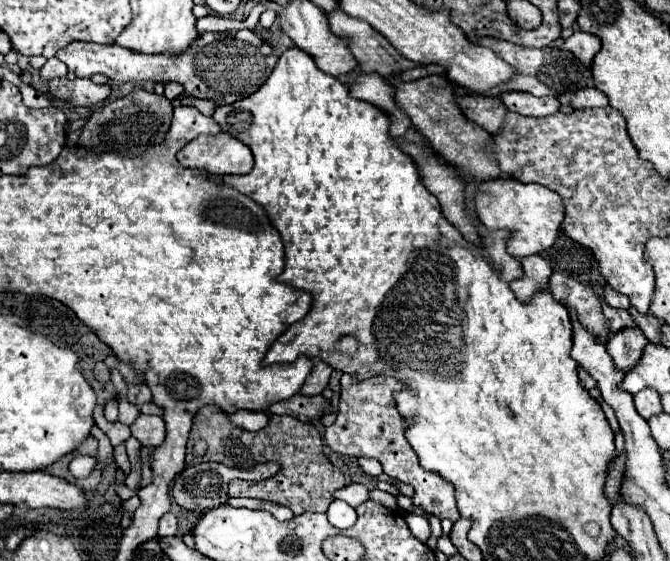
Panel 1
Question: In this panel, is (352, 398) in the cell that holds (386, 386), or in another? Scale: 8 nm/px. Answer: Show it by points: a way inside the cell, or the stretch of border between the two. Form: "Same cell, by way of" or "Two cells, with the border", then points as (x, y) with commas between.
Same cell, by way of (369, 391)

